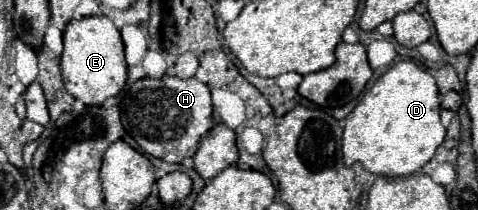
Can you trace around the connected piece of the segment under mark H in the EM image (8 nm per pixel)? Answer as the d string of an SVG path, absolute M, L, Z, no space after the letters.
M164 74L162 78L140 78L128 84L120 102L122 126L144 152L166 162L182 162L192 148L212 128L210 90L198 78L178 78Z

